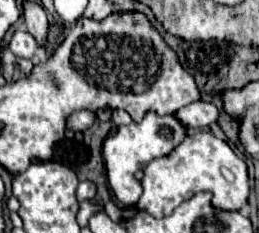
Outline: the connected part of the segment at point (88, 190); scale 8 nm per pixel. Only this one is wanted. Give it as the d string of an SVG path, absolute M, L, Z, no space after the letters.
M80 182L78 190L76 190L76 200L84 202L84 200L90 200L94 194L96 194L94 182Z

